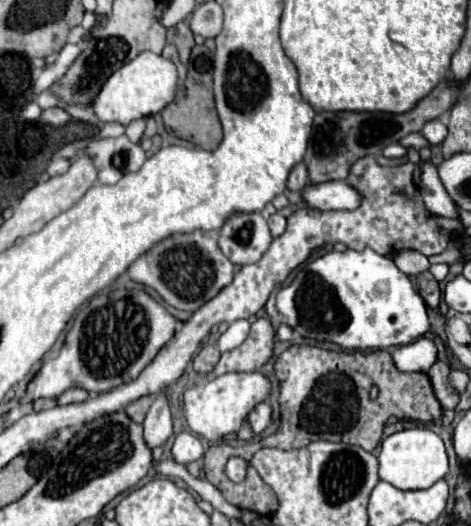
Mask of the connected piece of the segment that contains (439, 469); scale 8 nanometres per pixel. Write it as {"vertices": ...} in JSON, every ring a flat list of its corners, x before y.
{"vertices":[[427,428,401,430,387,436,379,454,379,478,399,490,423,490,441,480,449,472,449,460,443,440]]}

